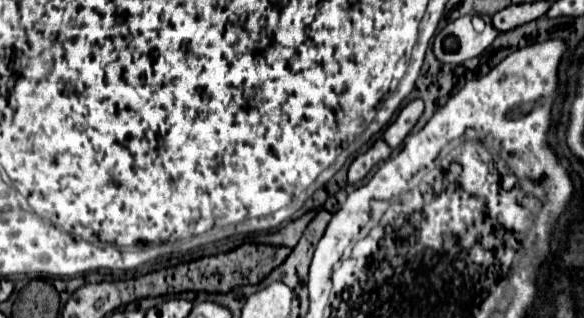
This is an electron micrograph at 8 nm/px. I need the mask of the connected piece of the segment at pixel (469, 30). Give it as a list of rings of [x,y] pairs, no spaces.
[[[463,16],[451,24],[447,24],[433,42],[433,54],[439,62],[461,64],[469,58],[479,56],[491,42],[497,38],[497,30],[487,24],[487,28],[479,34],[471,26],[471,16]]]

